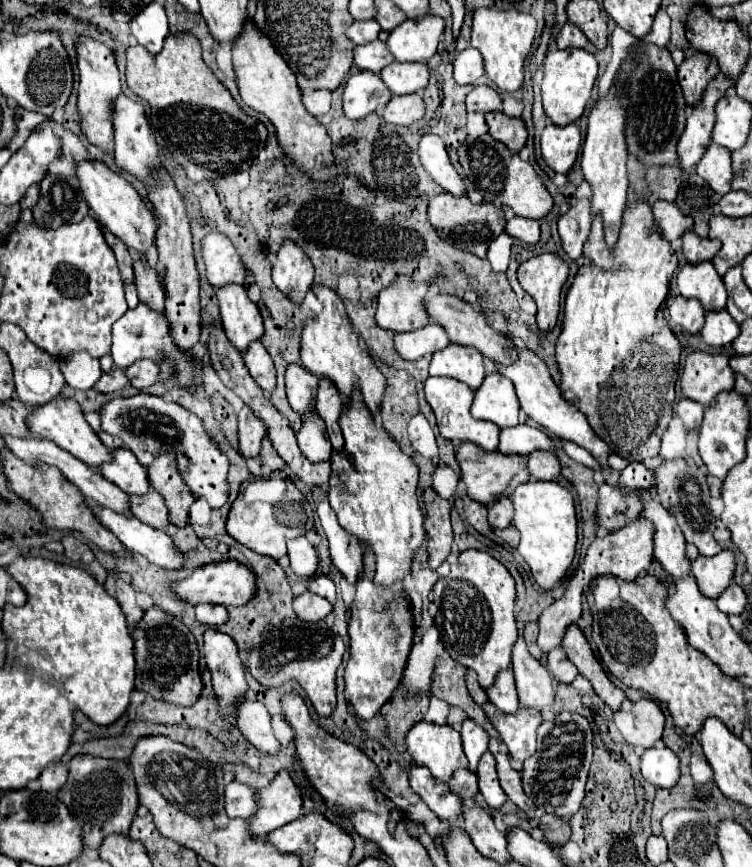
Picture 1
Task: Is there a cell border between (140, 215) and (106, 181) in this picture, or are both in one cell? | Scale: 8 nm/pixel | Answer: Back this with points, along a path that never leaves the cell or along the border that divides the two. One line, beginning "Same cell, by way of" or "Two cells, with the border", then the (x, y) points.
Same cell, by way of (116, 204)

